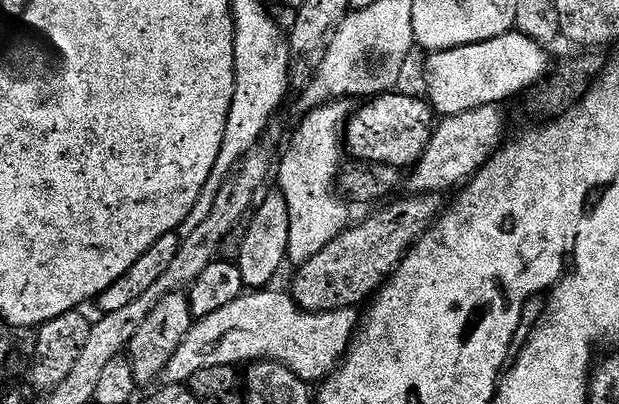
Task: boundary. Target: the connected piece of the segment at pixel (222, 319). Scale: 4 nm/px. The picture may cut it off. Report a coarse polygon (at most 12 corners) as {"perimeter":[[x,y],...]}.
{"perimeter":[[252,290],[193,323],[164,368],[265,358],[323,382],[348,355],[356,308],[306,312]]}

